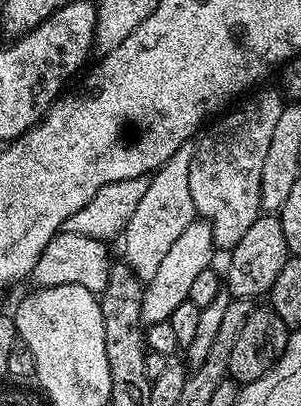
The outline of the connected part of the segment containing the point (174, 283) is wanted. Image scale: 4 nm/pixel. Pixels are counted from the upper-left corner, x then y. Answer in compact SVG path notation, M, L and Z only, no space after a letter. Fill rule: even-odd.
M196 220L188 224L188 228L184 228L184 233L172 243L172 249L164 256L156 276L152 276L152 280L145 283L142 292L142 320L147 327L169 321L172 312L176 312L180 304L188 301L188 292L196 281L196 275L211 269L213 262L210 261L214 254L216 255L216 247L210 223Z

